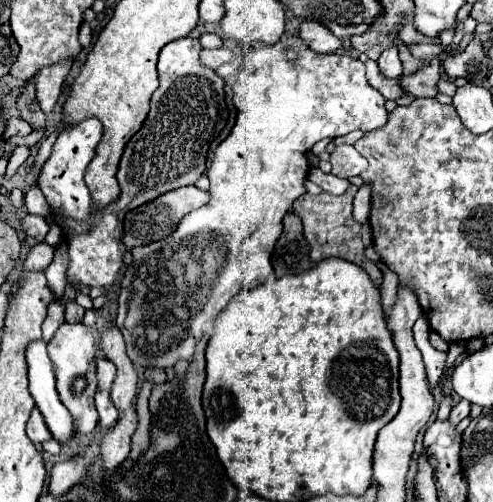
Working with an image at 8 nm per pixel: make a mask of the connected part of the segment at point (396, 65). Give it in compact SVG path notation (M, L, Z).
M387 47L381 57L379 57L379 69L385 77L393 77L393 79L399 79L401 77L401 61L399 61L399 55L397 55L397 47Z

